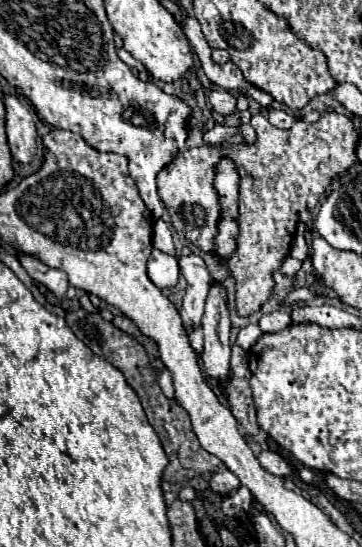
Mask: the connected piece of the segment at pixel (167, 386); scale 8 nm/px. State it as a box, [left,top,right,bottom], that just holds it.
[159,370,175,400]

